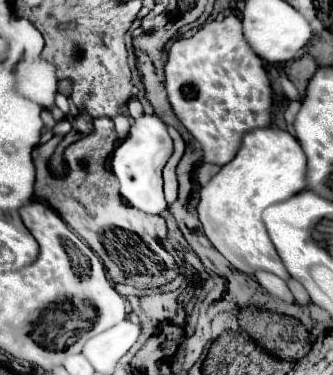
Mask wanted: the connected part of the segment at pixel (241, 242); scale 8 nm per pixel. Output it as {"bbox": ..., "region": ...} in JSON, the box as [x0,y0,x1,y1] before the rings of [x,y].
{"bbox":[198,127,306,279],"region":[[[266,127],[266,129],[254,129],[244,135],[242,147],[238,155],[216,173],[208,185],[200,189],[200,203],[198,203],[198,215],[204,225],[206,237],[212,241],[212,245],[242,273],[254,275],[256,271],[270,271],[282,279],[290,279],[290,273],[286,271],[280,255],[274,249],[274,243],[268,237],[266,225],[262,223],[262,211],[272,205],[286,201],[300,193],[306,187],[306,155],[302,153],[302,147],[298,141],[284,129],[278,127]]]}

